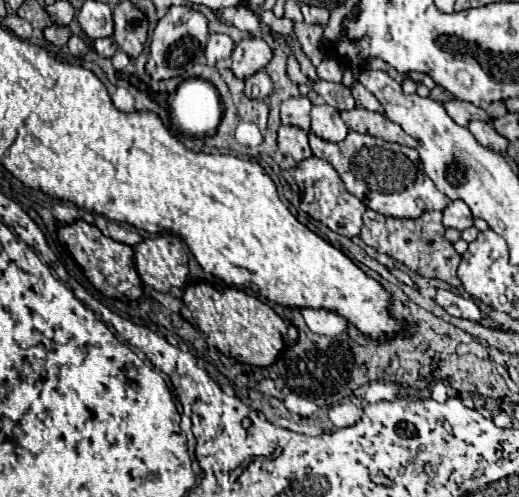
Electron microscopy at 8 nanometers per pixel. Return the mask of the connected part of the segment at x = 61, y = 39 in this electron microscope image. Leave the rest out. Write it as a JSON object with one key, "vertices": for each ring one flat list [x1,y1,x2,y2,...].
{"vertices":[[52,24,52,26,48,26,48,28,44,30,44,38,46,38,48,42,52,42,54,46,64,46,64,44,68,42,68,38,70,38,70,30,68,30,66,26,56,26,56,24]]}

